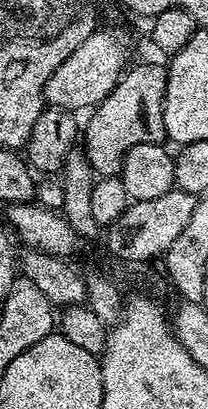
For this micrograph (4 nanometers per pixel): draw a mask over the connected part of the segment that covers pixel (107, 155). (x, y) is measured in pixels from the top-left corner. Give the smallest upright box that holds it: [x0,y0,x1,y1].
[83,63,167,177]

